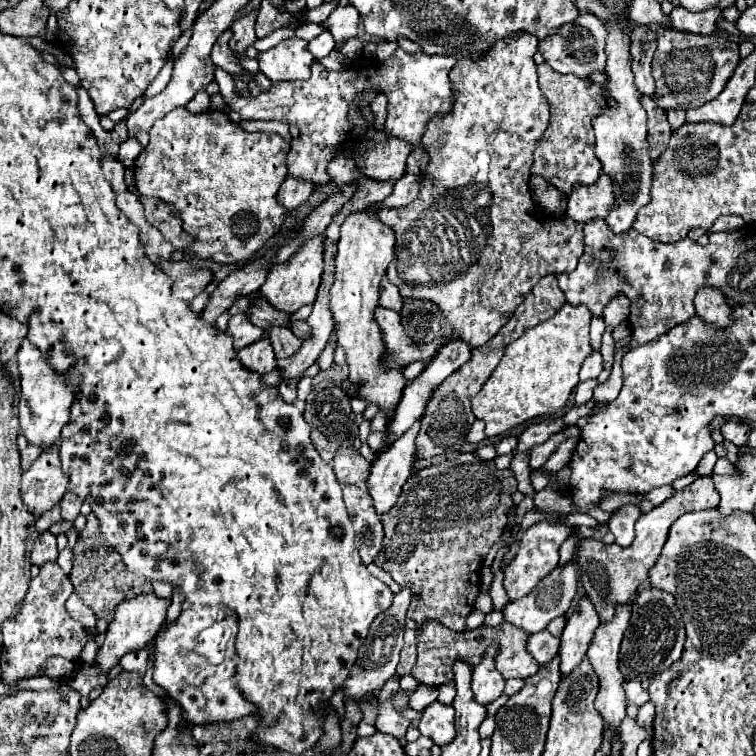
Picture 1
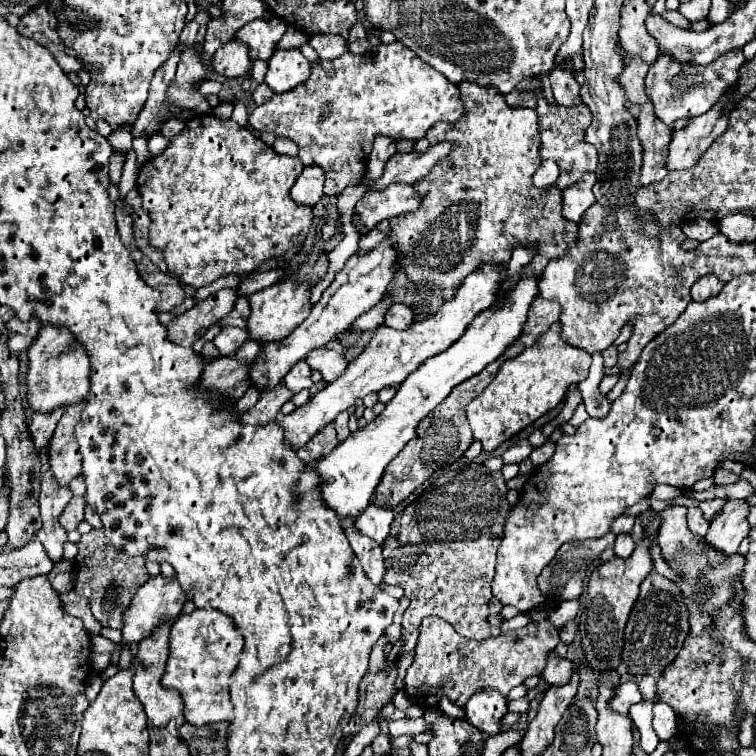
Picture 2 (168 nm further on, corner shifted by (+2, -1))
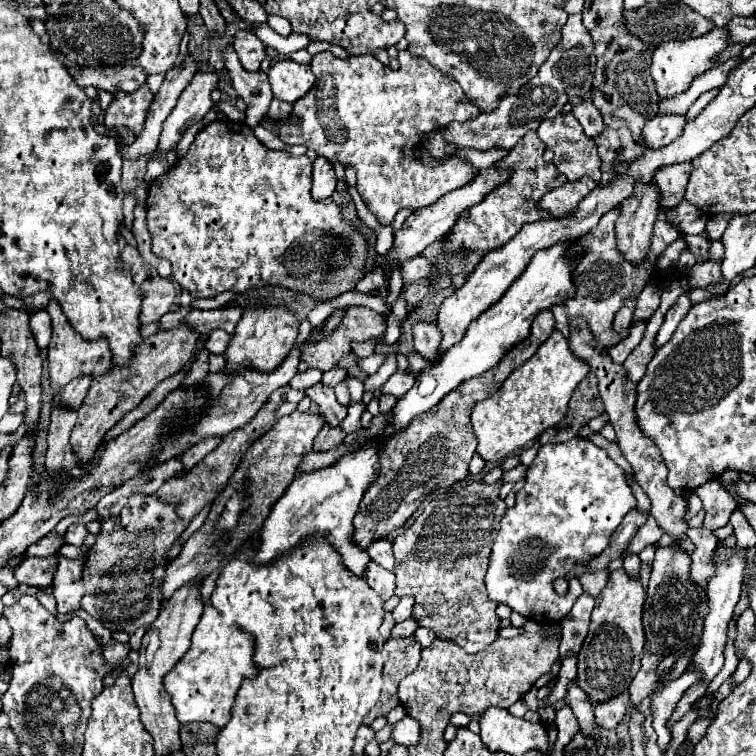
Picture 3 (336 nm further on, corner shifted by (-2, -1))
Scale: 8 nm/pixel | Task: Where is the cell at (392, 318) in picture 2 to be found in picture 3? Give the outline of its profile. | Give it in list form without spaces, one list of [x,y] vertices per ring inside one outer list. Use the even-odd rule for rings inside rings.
[[[416,323],[414,325],[414,347],[432,365],[440,361],[440,355],[442,355],[440,341],[442,341],[442,333],[434,323]]]

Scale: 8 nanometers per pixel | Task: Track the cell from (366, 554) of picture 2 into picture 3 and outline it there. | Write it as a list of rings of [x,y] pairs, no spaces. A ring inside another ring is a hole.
[[[368,563],[366,581],[376,593],[380,593],[382,601],[388,601],[388,597],[394,595],[394,573],[388,573],[386,569],[380,569],[380,565]]]

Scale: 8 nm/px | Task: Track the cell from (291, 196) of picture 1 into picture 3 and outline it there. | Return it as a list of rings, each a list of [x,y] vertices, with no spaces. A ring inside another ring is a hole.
[[[318,157],[312,165],[312,197],[316,201],[328,199],[336,189],[336,175],[334,167],[328,159]]]

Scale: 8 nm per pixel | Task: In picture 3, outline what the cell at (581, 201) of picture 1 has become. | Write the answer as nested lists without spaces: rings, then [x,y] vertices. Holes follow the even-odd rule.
[[[582,177],[576,183],[566,183],[560,189],[552,189],[538,201],[538,209],[550,213],[552,217],[560,217],[564,213],[570,213],[592,189],[596,183],[590,177]]]

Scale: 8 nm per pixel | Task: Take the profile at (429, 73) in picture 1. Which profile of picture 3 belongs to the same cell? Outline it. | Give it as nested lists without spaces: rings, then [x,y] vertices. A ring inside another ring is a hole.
[[[328,51],[314,55],[310,67],[316,75],[316,85],[308,91],[308,95],[296,101],[292,107],[292,117],[278,123],[280,139],[286,145],[306,145],[330,161],[338,159],[344,167],[354,167],[358,175],[358,193],[362,195],[366,207],[384,225],[392,223],[394,215],[402,207],[428,207],[446,193],[464,187],[478,175],[478,169],[468,159],[457,156],[452,156],[434,168],[426,167],[416,159],[414,149],[418,147],[424,133],[440,131],[452,121],[470,121],[472,117],[478,117],[480,111],[468,101],[462,87],[452,77],[436,69],[424,57],[412,57],[408,51],[400,51],[398,61],[400,69],[392,71],[390,67],[384,67],[374,55],[360,55],[350,59],[338,59]]]

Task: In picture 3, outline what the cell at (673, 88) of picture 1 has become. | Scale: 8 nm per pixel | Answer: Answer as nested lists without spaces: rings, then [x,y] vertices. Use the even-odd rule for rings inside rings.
[[[664,115],[650,119],[640,133],[642,145],[646,149],[662,149],[680,137],[680,129],[684,129],[684,115]]]

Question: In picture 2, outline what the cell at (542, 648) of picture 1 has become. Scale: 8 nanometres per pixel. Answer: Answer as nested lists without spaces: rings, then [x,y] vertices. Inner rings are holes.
[[[556,651],[548,653],[546,667],[542,671],[542,677],[548,681],[548,685],[560,685],[568,681],[568,673],[572,671],[572,665],[568,659],[562,659],[556,655]]]

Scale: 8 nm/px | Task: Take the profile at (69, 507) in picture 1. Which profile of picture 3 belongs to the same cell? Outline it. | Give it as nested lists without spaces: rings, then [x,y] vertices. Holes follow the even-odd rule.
[[[78,523],[78,525],[70,525],[68,531],[66,531],[66,535],[64,535],[64,543],[70,543],[70,545],[80,547],[80,545],[84,543],[86,535],[88,535],[86,525],[82,525],[82,523]]]

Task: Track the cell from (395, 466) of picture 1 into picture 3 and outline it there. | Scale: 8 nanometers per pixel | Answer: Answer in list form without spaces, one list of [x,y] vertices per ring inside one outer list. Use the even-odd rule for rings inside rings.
[[[378,541],[376,545],[372,545],[372,549],[368,549],[368,555],[374,563],[378,563],[380,567],[388,569],[388,571],[394,571],[396,567],[396,561],[394,561],[394,553],[392,553],[392,545],[386,541]]]

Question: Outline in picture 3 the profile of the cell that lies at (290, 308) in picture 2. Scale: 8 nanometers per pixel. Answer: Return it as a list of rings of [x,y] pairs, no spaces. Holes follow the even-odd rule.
[[[248,307],[242,313],[242,319],[236,325],[236,331],[232,335],[232,341],[224,353],[226,357],[226,373],[236,373],[236,369],[248,367],[256,369],[262,373],[270,373],[280,363],[284,357],[288,357],[290,349],[294,347],[298,335],[298,321],[292,311],[286,307]]]

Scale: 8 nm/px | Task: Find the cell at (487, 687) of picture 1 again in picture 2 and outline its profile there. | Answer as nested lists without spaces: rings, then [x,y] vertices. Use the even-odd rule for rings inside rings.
[[[480,689],[468,699],[464,711],[468,715],[466,719],[474,727],[486,731],[488,735],[496,735],[500,733],[498,721],[508,711],[506,697],[498,689]]]

